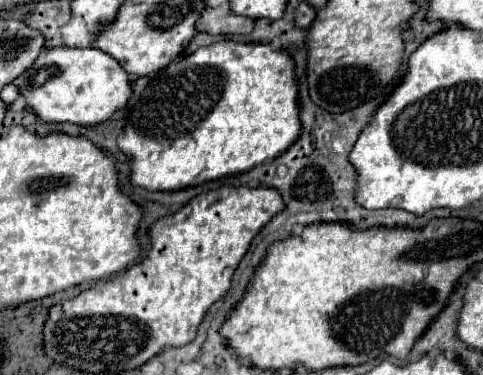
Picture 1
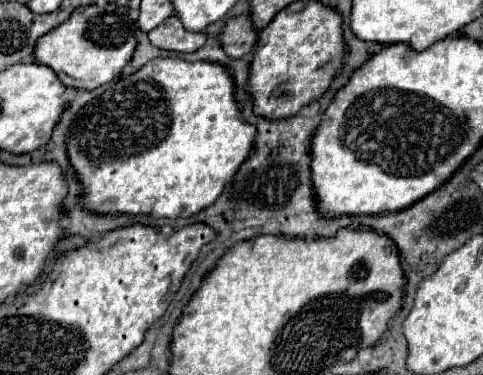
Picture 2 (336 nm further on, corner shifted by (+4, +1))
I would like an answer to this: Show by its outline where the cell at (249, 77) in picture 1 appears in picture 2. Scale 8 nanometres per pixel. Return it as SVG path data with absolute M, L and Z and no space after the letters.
M158 57L158 59L148 61L142 69L134 71L130 77L118 79L102 95L98 95L96 99L86 103L78 111L78 115L74 117L74 121L66 133L66 153L76 171L78 183L82 185L82 209L84 211L98 213L98 215L120 213L120 215L150 215L154 219L160 219L160 217L186 219L186 217L196 215L198 211L210 207L216 201L216 197L222 193L224 185L228 185L232 181L232 177L238 171L238 167L242 165L242 161L246 161L246 157L254 151L254 137L256 137L256 127L248 125L240 119L240 109L236 107L236 99L234 99L234 81L222 65L206 63L206 61L188 63L188 61L182 61L176 57Z

